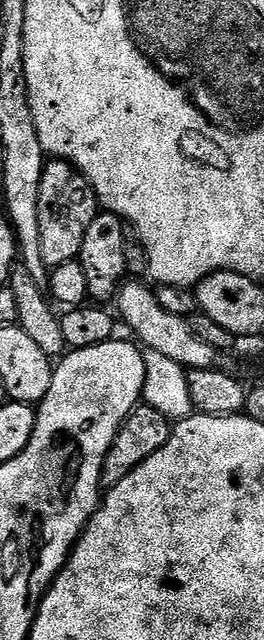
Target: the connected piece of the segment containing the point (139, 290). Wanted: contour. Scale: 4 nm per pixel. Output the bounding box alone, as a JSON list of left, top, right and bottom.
[114,279,218,370]

